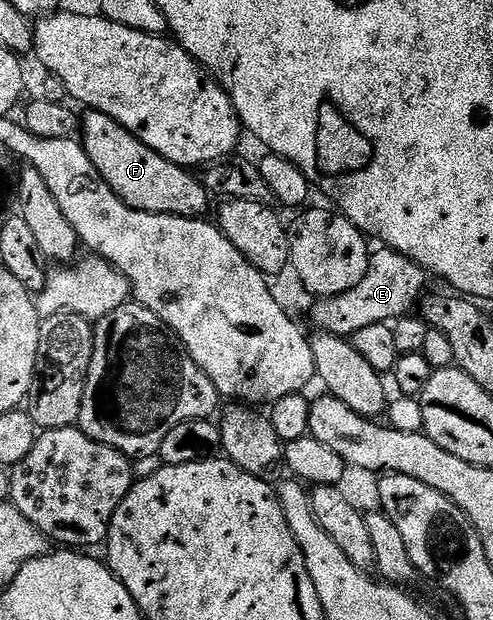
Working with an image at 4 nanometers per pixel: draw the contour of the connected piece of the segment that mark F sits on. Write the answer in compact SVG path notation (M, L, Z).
M85 110L78 135L84 144L84 152L90 157L94 169L114 189L123 203L146 213L159 215L180 215L184 219L207 216L210 192L189 168L180 167L154 149L150 149L141 139L136 139L118 121L106 117L106 113Z

